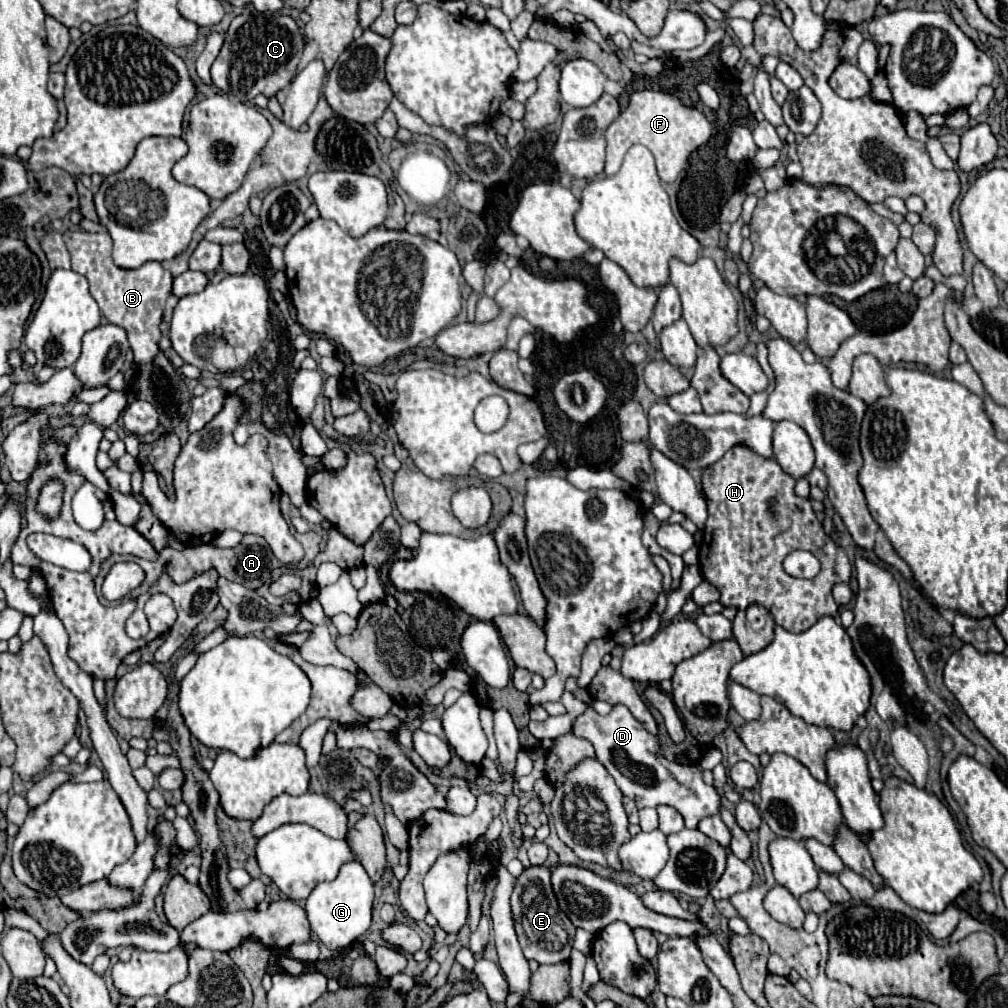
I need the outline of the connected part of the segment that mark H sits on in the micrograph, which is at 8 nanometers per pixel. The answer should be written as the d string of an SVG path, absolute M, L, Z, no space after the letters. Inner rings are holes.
M734 446L728 450L716 464L704 470L702 486L706 492L708 502L708 520L702 534L700 544L700 568L702 576L720 590L720 602L724 606L734 606L744 610L750 604L764 606L772 616L774 622L788 632L804 632L808 630L818 618L822 616L836 616L838 606L832 598L832 586L838 582L848 582L852 574L850 560L846 552L838 548L838 544L822 530L822 524L816 520L816 514L810 506L808 498L800 498L794 492L796 480L786 474L776 460L766 460L758 456L754 450L744 446ZM768 500L776 500L776 510L770 514ZM792 550L810 550L822 564L822 570L812 580L792 578L782 570L782 558L786 558Z

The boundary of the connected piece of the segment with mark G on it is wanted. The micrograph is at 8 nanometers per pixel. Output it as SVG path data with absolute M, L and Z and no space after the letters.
M358 860L342 864L338 876L330 882L320 882L306 900L304 910L310 920L312 934L316 934L318 940L326 944L330 950L346 948L356 938L368 932L372 900L374 900L374 886L362 864Z

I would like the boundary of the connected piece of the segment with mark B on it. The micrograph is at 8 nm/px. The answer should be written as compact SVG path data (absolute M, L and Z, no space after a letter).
M66 230L62 236L72 256L72 270L86 276L90 294L98 302L104 318L110 324L122 326L126 330L130 348L134 352L134 362L150 362L160 350L160 322L166 300L172 292L172 274L160 262L146 262L146 266L136 270L120 270L112 262L112 238L108 232L90 234L86 230Z

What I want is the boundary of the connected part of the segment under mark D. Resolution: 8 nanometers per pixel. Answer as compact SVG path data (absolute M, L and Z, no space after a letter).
M588 704L586 712L574 720L572 732L592 742L596 750L596 758L614 776L622 794L632 798L638 808L660 806L660 804L674 806L684 816L688 828L696 828L702 818L720 812L720 796L714 786L708 786L702 780L700 768L692 764L686 766L678 762L668 762L664 756L660 756L658 738L652 736L630 714L626 706L614 706L614 710L608 716L600 716Z

